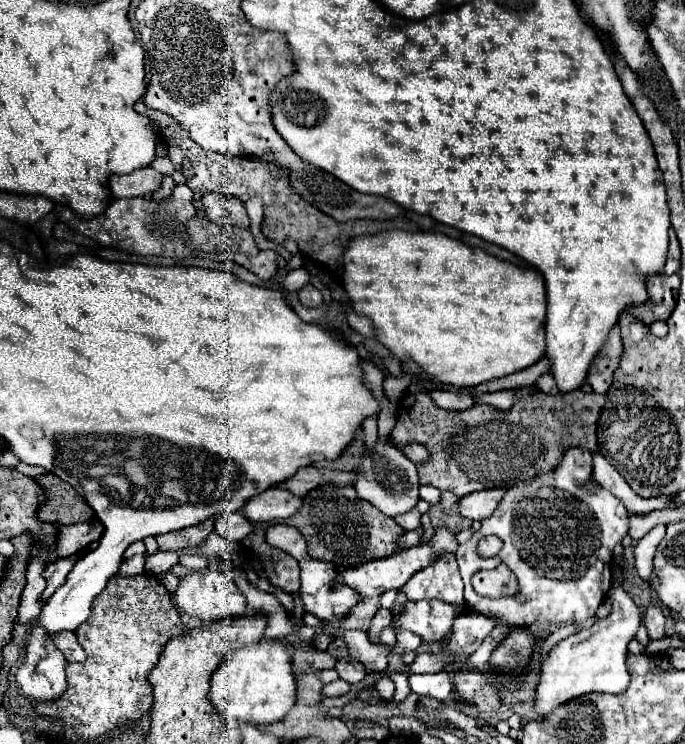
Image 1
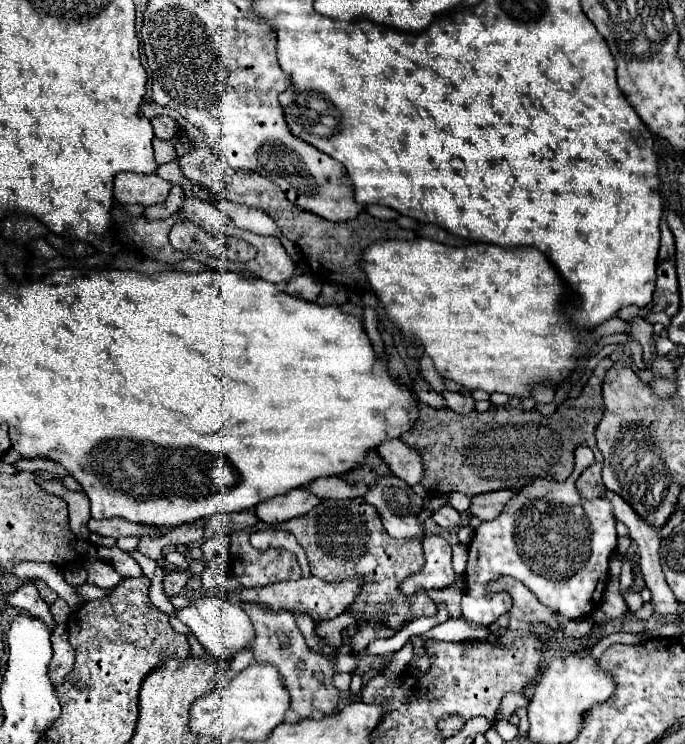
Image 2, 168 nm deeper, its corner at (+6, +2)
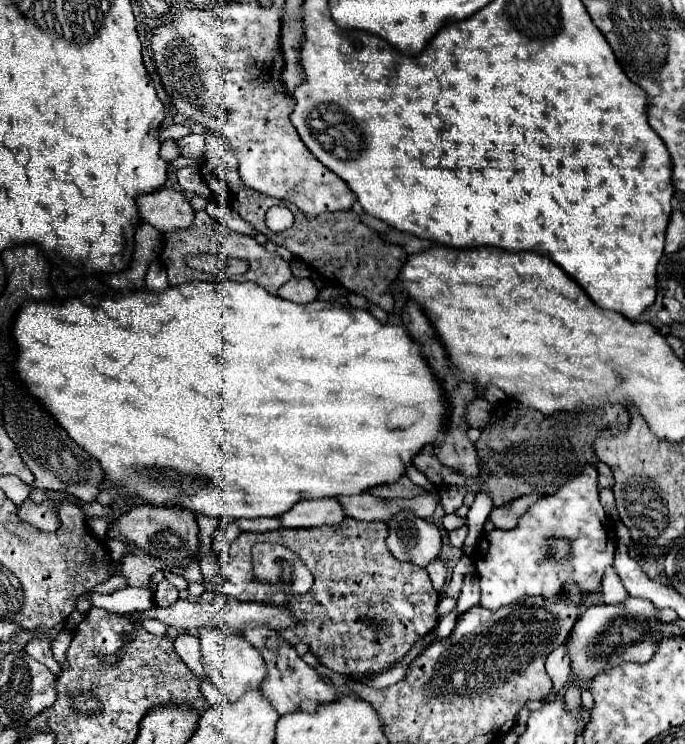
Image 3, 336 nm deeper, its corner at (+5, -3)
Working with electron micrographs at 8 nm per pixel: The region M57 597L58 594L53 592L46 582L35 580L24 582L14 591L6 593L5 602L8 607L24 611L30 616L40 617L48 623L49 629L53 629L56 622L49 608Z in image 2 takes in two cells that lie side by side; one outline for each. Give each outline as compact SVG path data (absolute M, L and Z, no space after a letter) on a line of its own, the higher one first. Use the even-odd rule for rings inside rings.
M35 580L34 583L37 585L37 589L39 590L43 601L50 605L53 604L54 600L58 597L58 594L53 592L53 590L47 586L47 583L42 580Z
M34 581L24 582L22 586L18 586L14 591L6 593L5 602L8 607L24 611L30 616L40 617L41 620L48 623L49 629L53 629L56 624L49 610L50 604L43 601Z

